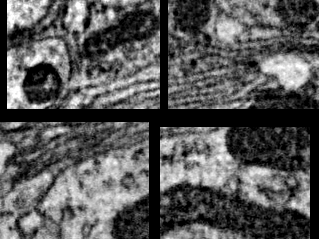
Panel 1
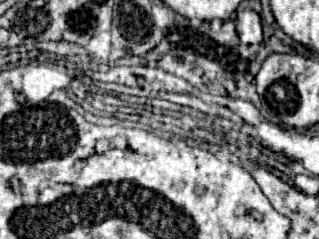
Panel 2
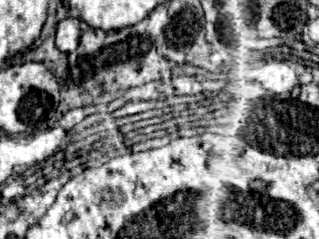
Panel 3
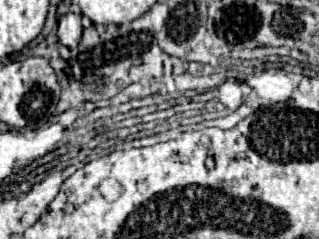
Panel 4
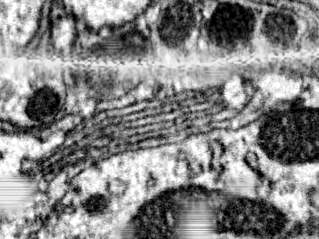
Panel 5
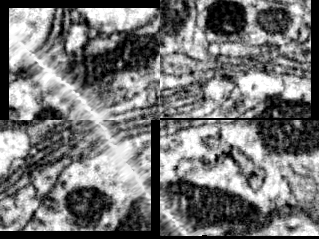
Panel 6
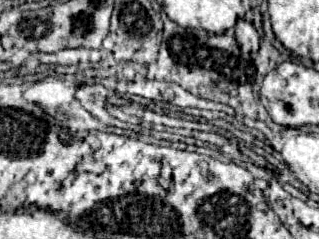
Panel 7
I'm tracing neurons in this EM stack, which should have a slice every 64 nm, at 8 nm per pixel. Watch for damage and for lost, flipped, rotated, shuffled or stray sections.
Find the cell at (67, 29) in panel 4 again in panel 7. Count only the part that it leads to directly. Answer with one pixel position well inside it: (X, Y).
(248, 40)

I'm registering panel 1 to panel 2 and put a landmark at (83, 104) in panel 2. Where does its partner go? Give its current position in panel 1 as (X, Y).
(243, 93)

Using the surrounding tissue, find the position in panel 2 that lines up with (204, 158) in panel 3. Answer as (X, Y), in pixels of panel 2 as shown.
(114, 151)

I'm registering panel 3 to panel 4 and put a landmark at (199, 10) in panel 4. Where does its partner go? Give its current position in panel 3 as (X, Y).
(198, 17)

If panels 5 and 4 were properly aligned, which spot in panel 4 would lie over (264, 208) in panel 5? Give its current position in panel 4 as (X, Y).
(257, 208)

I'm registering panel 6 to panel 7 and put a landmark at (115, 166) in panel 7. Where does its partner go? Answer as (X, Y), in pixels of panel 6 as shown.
(200, 158)

